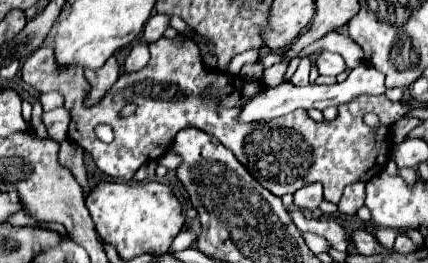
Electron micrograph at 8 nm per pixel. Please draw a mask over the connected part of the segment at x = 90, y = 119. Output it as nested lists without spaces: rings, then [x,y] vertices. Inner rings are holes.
[[[178,36],[156,40],[156,44],[150,44],[150,54],[152,54],[152,58],[142,70],[120,74],[118,80],[114,82],[114,86],[104,94],[104,98],[98,104],[90,106],[90,108],[84,106],[84,100],[86,100],[88,92],[90,92],[90,84],[84,78],[84,70],[80,66],[70,66],[70,70],[56,74],[56,70],[54,70],[54,48],[50,48],[50,46],[38,48],[22,66],[22,80],[28,86],[32,86],[38,92],[56,90],[56,92],[60,92],[64,96],[64,108],[72,114],[70,128],[68,128],[68,140],[72,140],[74,144],[82,146],[94,158],[96,166],[102,172],[106,172],[108,176],[118,178],[122,182],[130,182],[134,172],[142,164],[150,162],[150,160],[158,160],[168,150],[168,146],[172,144],[174,136],[182,128],[196,126],[196,128],[216,136],[222,146],[232,150],[234,156],[242,162],[242,166],[246,166],[246,170],[250,170],[250,174],[266,190],[270,190],[274,196],[284,196],[288,192],[294,194],[298,188],[302,188],[306,184],[320,182],[324,186],[324,200],[336,204],[342,198],[342,190],[346,188],[346,184],[368,182],[374,174],[382,172],[382,168],[390,160],[390,146],[392,146],[390,128],[392,128],[394,122],[398,122],[400,118],[404,118],[412,110],[408,102],[390,102],[386,96],[374,96],[374,98],[362,96],[362,98],[354,98],[354,102],[338,106],[338,118],[332,120],[332,122],[326,122],[326,120],[324,122],[314,122],[306,114],[306,110],[296,110],[296,112],[286,114],[282,118],[276,118],[272,122],[238,124],[236,118],[238,118],[238,114],[240,114],[240,110],[242,110],[242,106],[246,102],[246,98],[244,98],[246,82],[242,82],[240,78],[234,80],[232,76],[216,72],[216,70],[206,70],[206,66],[202,66],[202,62],[198,58],[198,48],[192,42],[182,40]],[[202,88],[210,88],[210,92],[214,92],[214,94],[210,94],[206,100],[202,100],[200,98],[200,90]],[[130,102],[138,104],[138,112],[134,112],[128,118],[120,118],[118,112]],[[364,112],[378,114],[380,126],[384,128],[384,134],[382,134],[382,128],[378,132],[378,128],[370,128],[370,126],[364,124],[364,120],[362,120]],[[98,124],[110,124],[112,126],[114,140],[110,144],[104,144],[104,142],[100,142],[96,138],[94,128]]]

